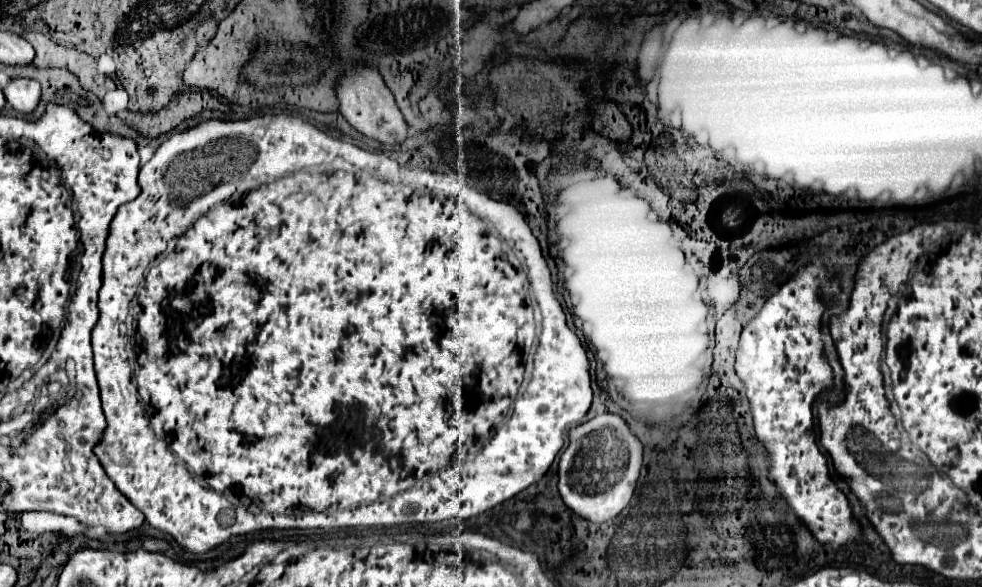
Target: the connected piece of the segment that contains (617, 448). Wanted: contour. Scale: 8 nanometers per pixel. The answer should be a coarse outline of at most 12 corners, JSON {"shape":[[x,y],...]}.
{"shape":[[620,415],[570,429],[558,493],[590,523],[632,499],[642,445]]}

